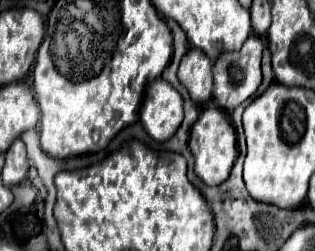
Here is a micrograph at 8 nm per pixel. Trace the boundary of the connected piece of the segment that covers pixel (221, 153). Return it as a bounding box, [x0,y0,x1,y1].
[189,106,237,186]

